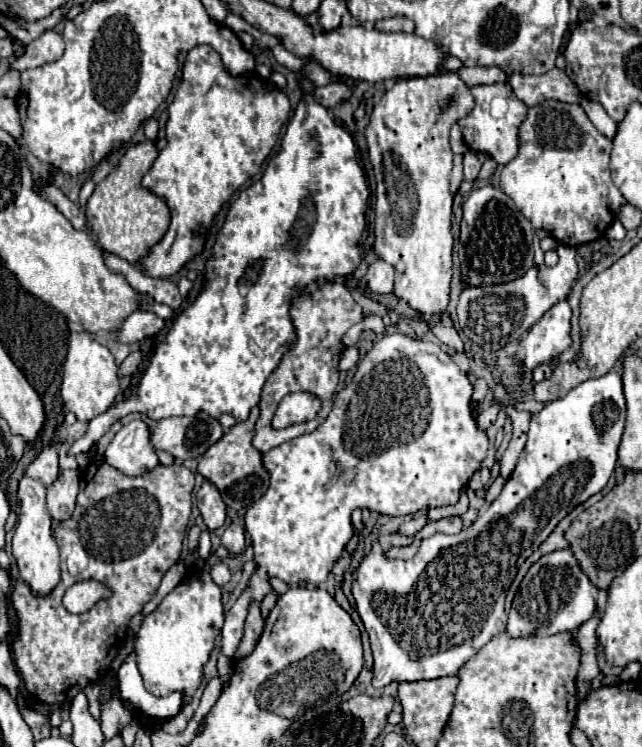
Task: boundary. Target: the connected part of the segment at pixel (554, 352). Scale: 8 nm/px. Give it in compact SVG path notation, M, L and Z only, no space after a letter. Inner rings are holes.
M567 300L555 304L543 318L523 336L517 348L517 358L525 368L535 368L539 364L551 364L567 346L571 344L571 308Z

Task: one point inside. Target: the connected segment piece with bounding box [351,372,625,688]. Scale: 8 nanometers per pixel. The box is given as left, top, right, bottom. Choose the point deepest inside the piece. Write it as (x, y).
(459, 581)

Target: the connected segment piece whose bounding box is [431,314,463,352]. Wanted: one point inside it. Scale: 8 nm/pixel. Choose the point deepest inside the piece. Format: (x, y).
(444, 330)

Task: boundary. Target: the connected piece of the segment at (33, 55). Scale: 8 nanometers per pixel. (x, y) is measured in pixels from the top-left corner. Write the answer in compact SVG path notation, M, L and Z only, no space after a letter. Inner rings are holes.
M47 30L43 32L39 38L35 38L27 48L25 54L21 58L17 58L11 68L23 72L27 68L37 68L41 64L53 62L59 56L63 56L63 38L61 34L57 34L55 30Z

